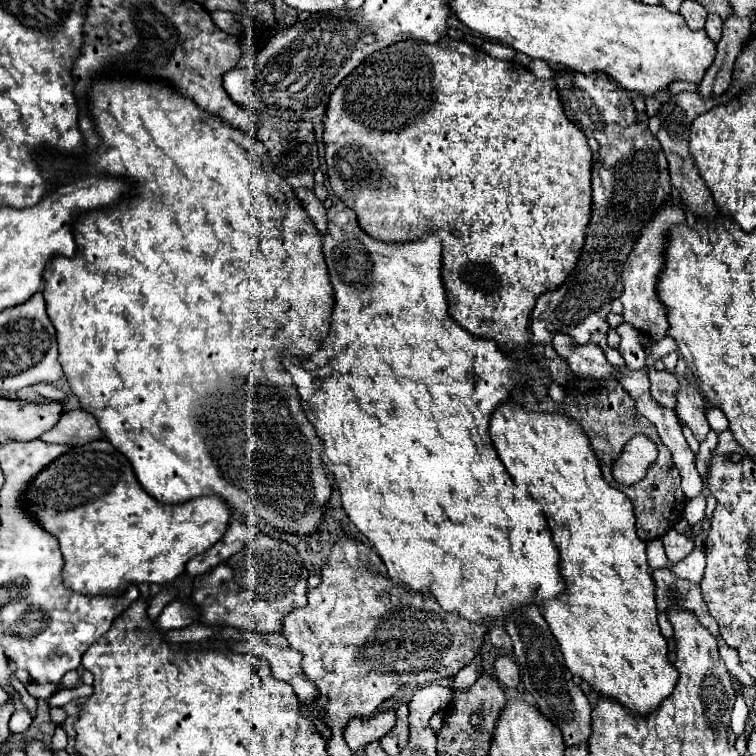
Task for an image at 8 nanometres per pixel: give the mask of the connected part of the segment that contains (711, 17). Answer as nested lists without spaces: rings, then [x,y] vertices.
[[[708,14],[708,20],[706,20],[704,30],[706,30],[706,34],[708,34],[714,42],[718,42],[720,36],[722,36],[722,24],[724,24],[724,20],[722,20],[720,16],[716,16],[716,14]]]

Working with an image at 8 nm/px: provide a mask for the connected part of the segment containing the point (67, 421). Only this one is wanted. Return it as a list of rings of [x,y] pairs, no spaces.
[[[84,408],[64,412],[58,424],[52,430],[44,432],[44,436],[40,436],[40,440],[44,440],[46,444],[64,444],[64,446],[80,446],[100,438],[104,436],[96,424],[96,418]]]

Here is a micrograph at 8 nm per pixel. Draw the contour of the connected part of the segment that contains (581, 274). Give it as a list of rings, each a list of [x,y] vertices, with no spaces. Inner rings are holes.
[[[560,72],[556,84],[568,120],[586,136],[594,136],[600,144],[600,156],[592,164],[592,220],[586,228],[586,242],[576,270],[558,290],[544,292],[530,314],[530,356],[550,370],[554,382],[565,386],[577,377],[568,364],[556,356],[556,350],[552,348],[552,332],[572,336],[576,344],[594,342],[604,348],[604,354],[612,364],[624,364],[622,354],[608,346],[606,336],[610,326],[606,316],[612,310],[612,300],[622,292],[622,264],[636,242],[638,230],[670,194],[670,176],[664,150],[648,130],[648,116],[634,110],[630,92],[618,88],[604,74],[586,76],[578,72]]]

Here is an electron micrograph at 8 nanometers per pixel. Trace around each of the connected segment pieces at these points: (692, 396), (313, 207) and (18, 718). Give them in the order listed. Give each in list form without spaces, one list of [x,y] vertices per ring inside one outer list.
[[[680,386],[678,388],[676,416],[686,422],[686,426],[694,432],[696,440],[706,440],[710,426],[704,416],[704,398],[696,386]]]
[[[298,188],[298,190],[294,190],[294,194],[302,202],[302,206],[308,212],[308,216],[312,218],[312,222],[316,224],[318,232],[326,234],[326,230],[328,230],[328,218],[326,218],[326,208],[322,206],[322,202],[314,196],[312,190],[306,190],[306,188]]]
[[[15,711],[9,720],[9,729],[14,733],[24,733],[32,721],[33,716],[28,711]]]

